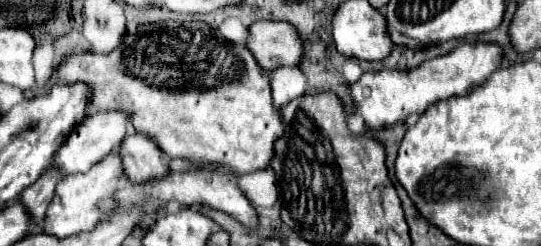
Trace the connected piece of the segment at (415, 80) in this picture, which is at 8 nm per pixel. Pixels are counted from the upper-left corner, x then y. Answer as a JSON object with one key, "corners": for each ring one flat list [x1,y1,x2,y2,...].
{"corners":[[461,43,451,53,425,61,411,71,363,73,363,77,351,85,355,115,361,115,373,129,393,125,401,119,407,121,413,113,423,113,435,101,449,99,451,95,469,95,501,67,503,59,505,55,497,43]]}

